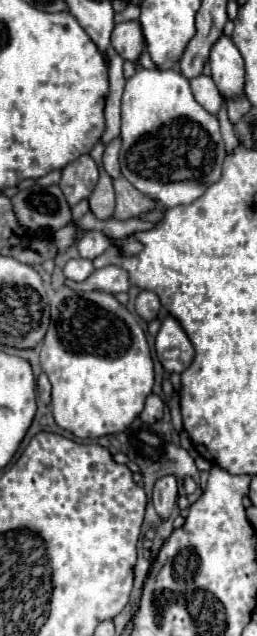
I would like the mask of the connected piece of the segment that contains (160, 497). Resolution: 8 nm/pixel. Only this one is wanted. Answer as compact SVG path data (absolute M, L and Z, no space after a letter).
M172 475L158 479L154 485L152 503L154 503L154 509L162 521L166 521L170 517L170 513L176 505L176 499L178 499L178 481Z

